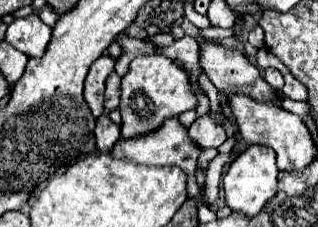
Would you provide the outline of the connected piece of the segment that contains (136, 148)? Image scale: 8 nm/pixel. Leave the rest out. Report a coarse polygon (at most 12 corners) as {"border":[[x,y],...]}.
{"border":[[169,120],[145,140],[115,144],[111,156],[147,166],[179,166],[189,196],[200,196],[201,152],[187,128]]}

